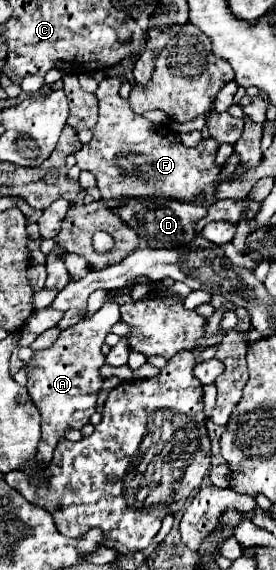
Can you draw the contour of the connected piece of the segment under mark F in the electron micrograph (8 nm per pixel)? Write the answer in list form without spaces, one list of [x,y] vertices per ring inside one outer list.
[[[103,78],[95,92],[99,100],[99,120],[93,126],[93,138],[79,152],[75,152],[77,166],[97,178],[101,198],[109,204],[129,196],[165,196],[193,202],[197,194],[205,196],[203,206],[215,202],[217,174],[221,166],[215,164],[219,144],[211,138],[201,140],[195,148],[185,148],[181,138],[165,124],[153,124],[129,108],[129,102],[119,96],[121,82],[117,78]]]

